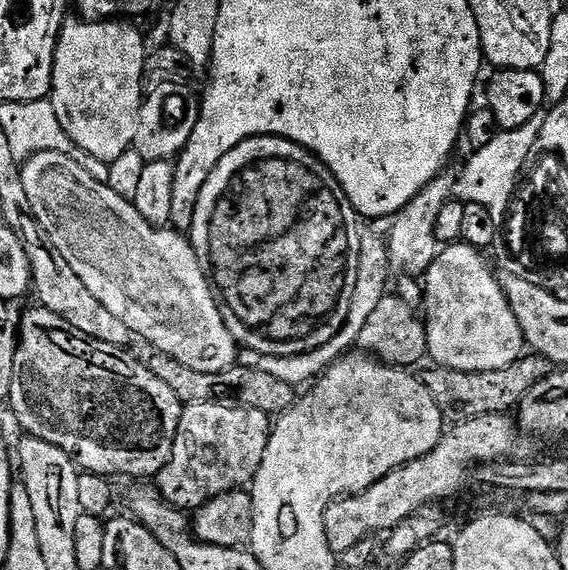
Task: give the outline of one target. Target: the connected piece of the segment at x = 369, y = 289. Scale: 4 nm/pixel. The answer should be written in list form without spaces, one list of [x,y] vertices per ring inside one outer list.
[[[366,228],[360,231],[361,235],[361,253],[360,253],[360,267],[357,273],[357,283],[355,295],[358,298],[358,310],[351,311],[347,318],[345,327],[339,331],[328,343],[324,343],[319,348],[314,348],[312,352],[302,353],[300,356],[272,356],[266,351],[262,354],[258,351],[243,348],[239,352],[238,363],[246,368],[265,371],[268,375],[273,375],[276,379],[281,379],[289,385],[301,387],[302,384],[309,384],[316,378],[320,377],[322,373],[327,371],[335,361],[339,360],[346,352],[349,352],[349,347],[356,345],[361,338],[363,325],[358,321],[358,314],[362,315],[364,324],[371,317],[372,312],[376,311],[376,306],[380,303],[386,294],[386,283],[388,281],[388,273],[392,271],[390,264],[390,252],[385,236],[382,236],[372,230]]]

